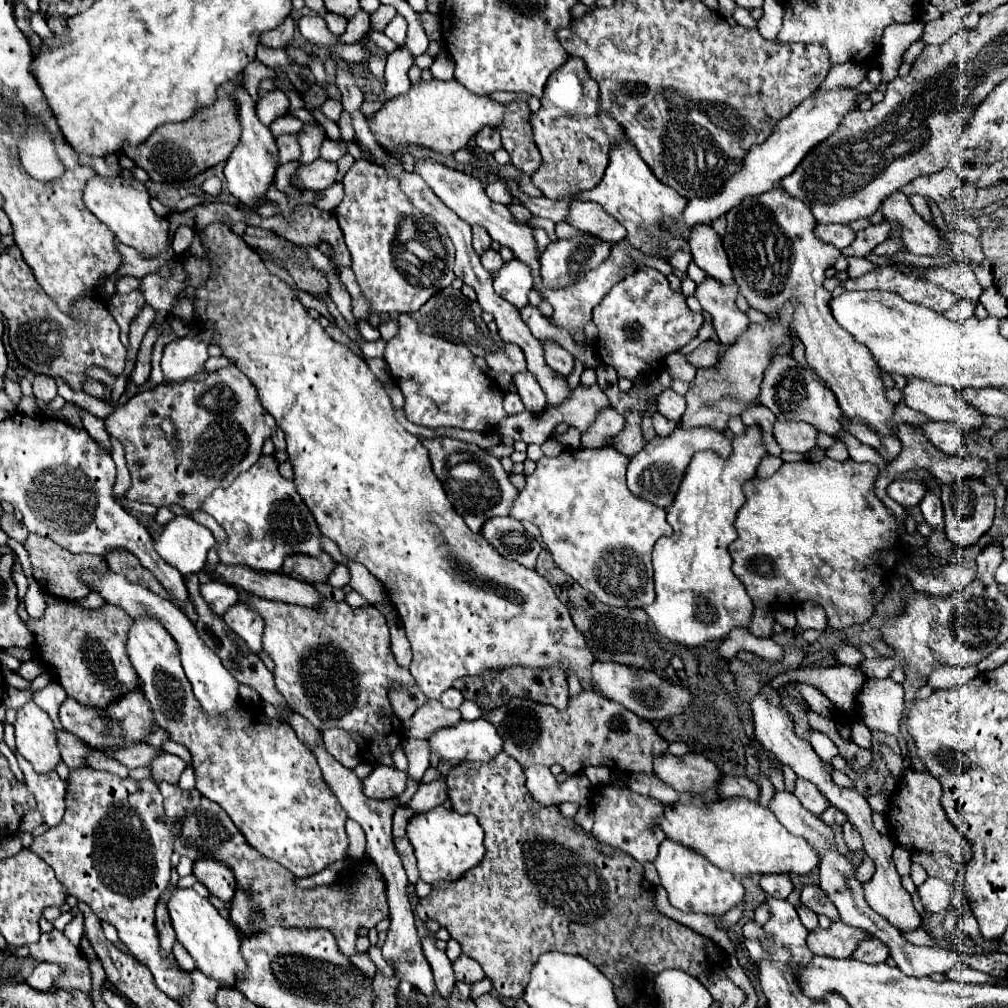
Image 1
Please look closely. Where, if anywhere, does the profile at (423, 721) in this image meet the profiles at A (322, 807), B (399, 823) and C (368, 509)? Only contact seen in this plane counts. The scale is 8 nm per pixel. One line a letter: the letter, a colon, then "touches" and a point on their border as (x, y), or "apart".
A: apart
B: apart
C: touches (433, 698)

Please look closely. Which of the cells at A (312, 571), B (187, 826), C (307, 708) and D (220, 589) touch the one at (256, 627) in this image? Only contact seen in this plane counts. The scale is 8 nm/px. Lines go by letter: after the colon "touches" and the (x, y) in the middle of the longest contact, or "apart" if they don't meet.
A: apart
B: apart
C: touches (260, 615)
D: touches (230, 606)

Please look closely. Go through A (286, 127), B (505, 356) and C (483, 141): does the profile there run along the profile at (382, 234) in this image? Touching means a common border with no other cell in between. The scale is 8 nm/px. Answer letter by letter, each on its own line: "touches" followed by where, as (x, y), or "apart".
A: apart
B: touches (429, 299)
C: apart

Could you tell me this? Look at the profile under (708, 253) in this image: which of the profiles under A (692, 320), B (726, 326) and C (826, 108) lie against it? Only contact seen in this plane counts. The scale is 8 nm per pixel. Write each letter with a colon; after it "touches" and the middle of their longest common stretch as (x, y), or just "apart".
A: apart
B: touches (719, 279)
C: touches (696, 224)

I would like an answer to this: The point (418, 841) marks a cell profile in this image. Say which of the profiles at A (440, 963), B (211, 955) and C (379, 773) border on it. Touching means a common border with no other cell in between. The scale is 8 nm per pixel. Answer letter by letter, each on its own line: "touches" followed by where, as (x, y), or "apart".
A: apart
B: apart
C: apart

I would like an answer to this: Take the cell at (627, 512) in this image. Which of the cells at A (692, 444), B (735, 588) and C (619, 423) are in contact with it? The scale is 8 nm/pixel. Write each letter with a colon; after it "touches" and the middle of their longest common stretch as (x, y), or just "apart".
A: touches (637, 495)
B: touches (651, 557)
C: touches (589, 448)

